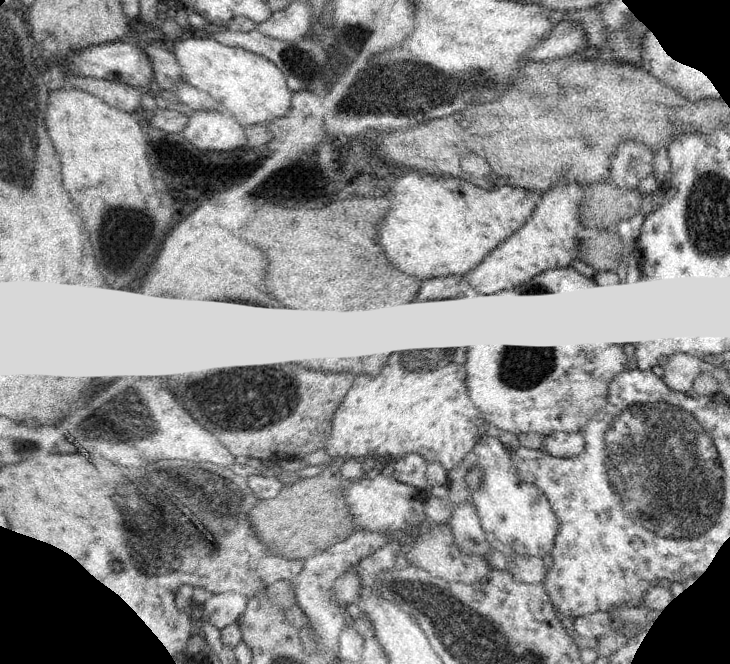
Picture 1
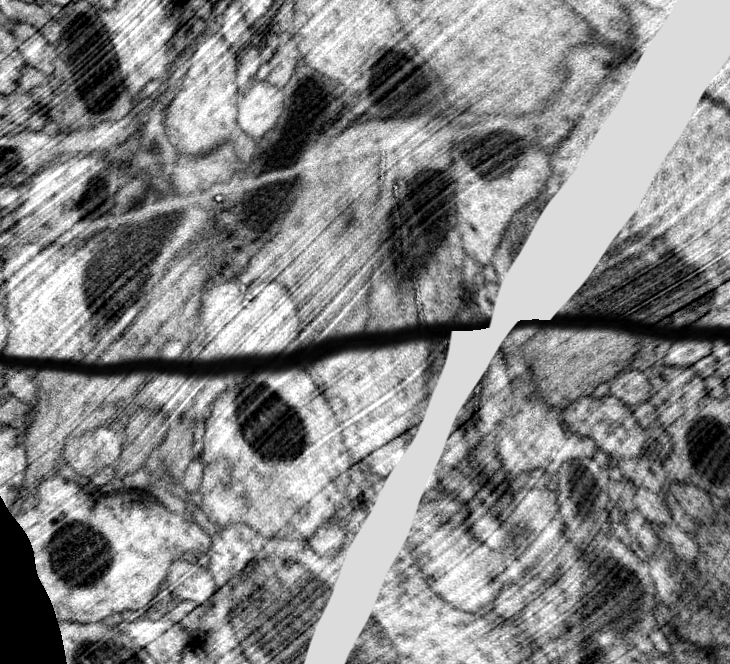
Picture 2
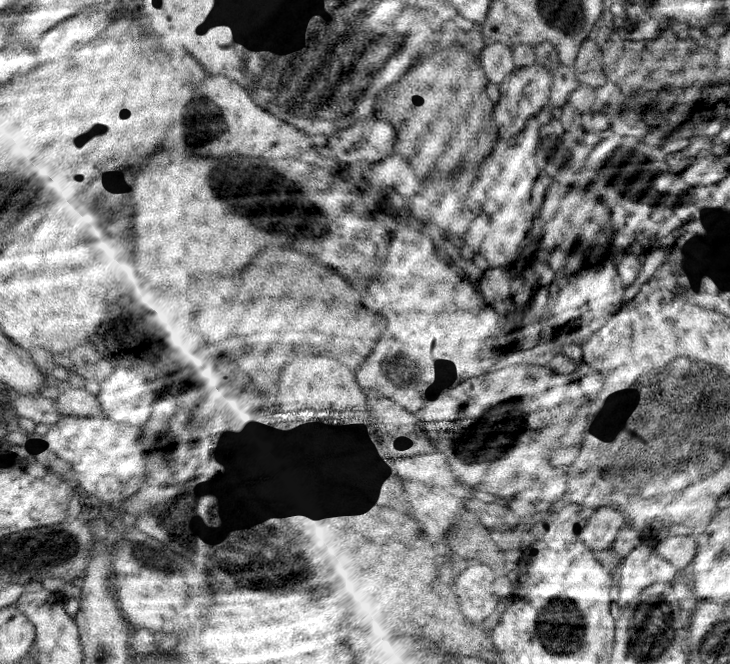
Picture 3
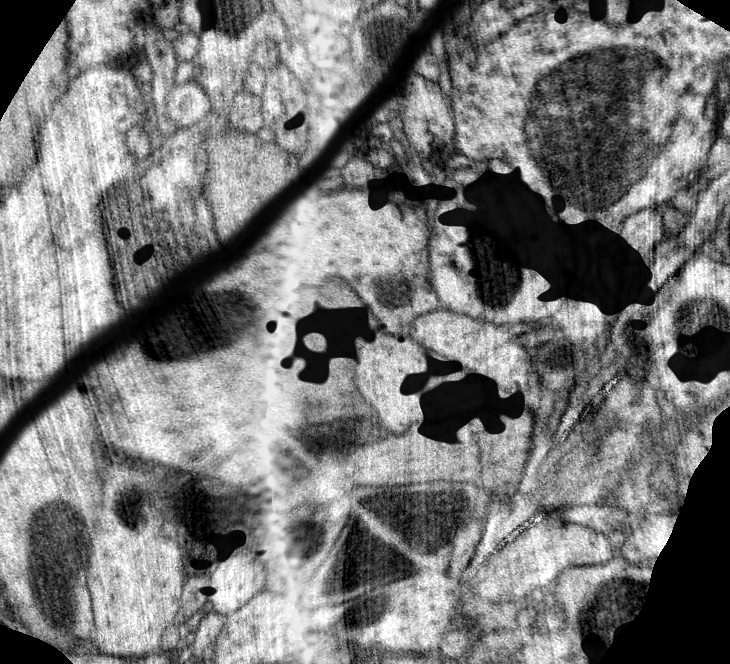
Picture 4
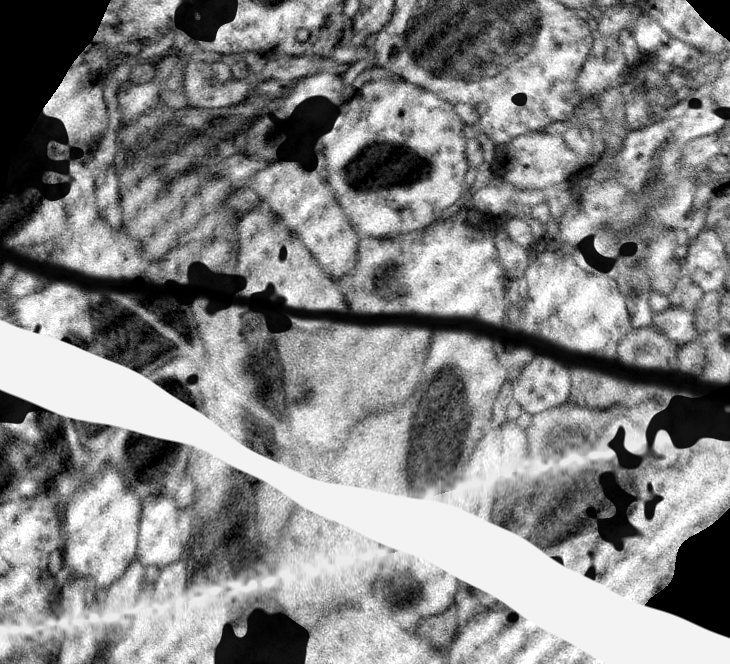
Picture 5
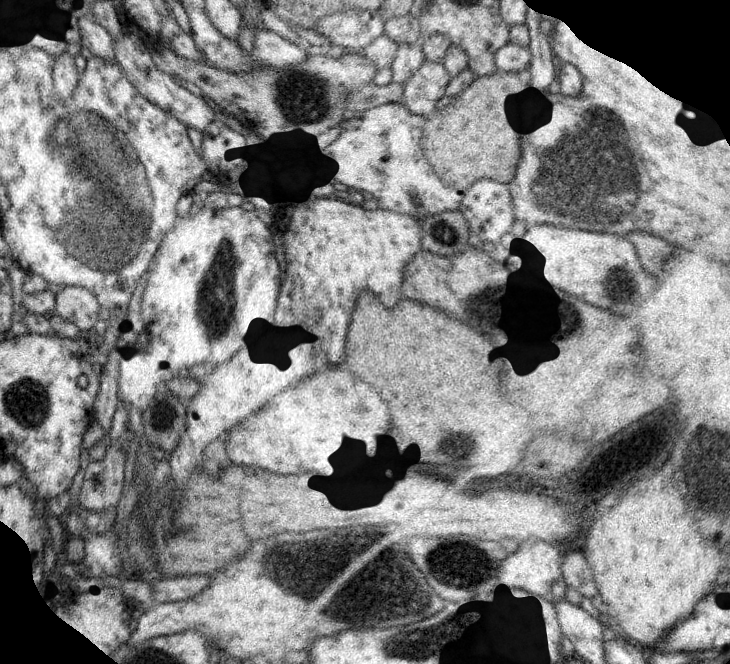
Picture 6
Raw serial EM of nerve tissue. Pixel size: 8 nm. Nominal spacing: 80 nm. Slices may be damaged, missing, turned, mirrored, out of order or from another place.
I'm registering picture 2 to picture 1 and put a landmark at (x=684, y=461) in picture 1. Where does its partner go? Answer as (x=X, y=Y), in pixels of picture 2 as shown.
(x=279, y=649)

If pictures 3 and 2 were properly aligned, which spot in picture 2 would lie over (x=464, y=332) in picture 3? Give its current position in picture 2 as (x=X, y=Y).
(x=374, y=386)

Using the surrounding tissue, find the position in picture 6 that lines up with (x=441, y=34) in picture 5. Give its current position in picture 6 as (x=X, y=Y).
(x=106, y=228)

